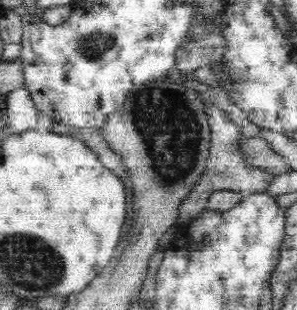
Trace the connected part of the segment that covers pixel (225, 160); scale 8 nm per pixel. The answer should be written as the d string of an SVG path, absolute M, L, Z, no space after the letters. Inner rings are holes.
M210 104L206 106L206 117L209 119L211 130L211 145L209 157L206 161L206 169L200 178L200 181L191 189L190 195L179 210L177 225L181 226L203 215L206 209L206 203L212 193L218 190L240 191L244 194L256 194L263 192L269 183L276 177L266 170L260 170L246 162L246 156L242 154L239 147L235 147L235 140L244 140L241 133L241 127L233 123L222 109Z

